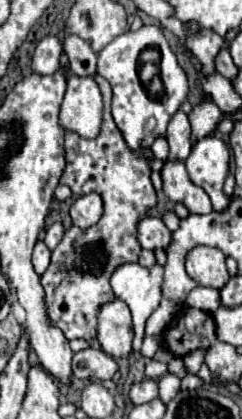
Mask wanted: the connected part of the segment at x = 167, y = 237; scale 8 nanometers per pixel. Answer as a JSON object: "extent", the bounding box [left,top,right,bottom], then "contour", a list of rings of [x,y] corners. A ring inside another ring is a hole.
{"extent":[138,216,172,250],"contour":[[[148,216],[138,224],[138,240],[144,250],[166,250],[172,242],[172,232],[162,218]]]}

